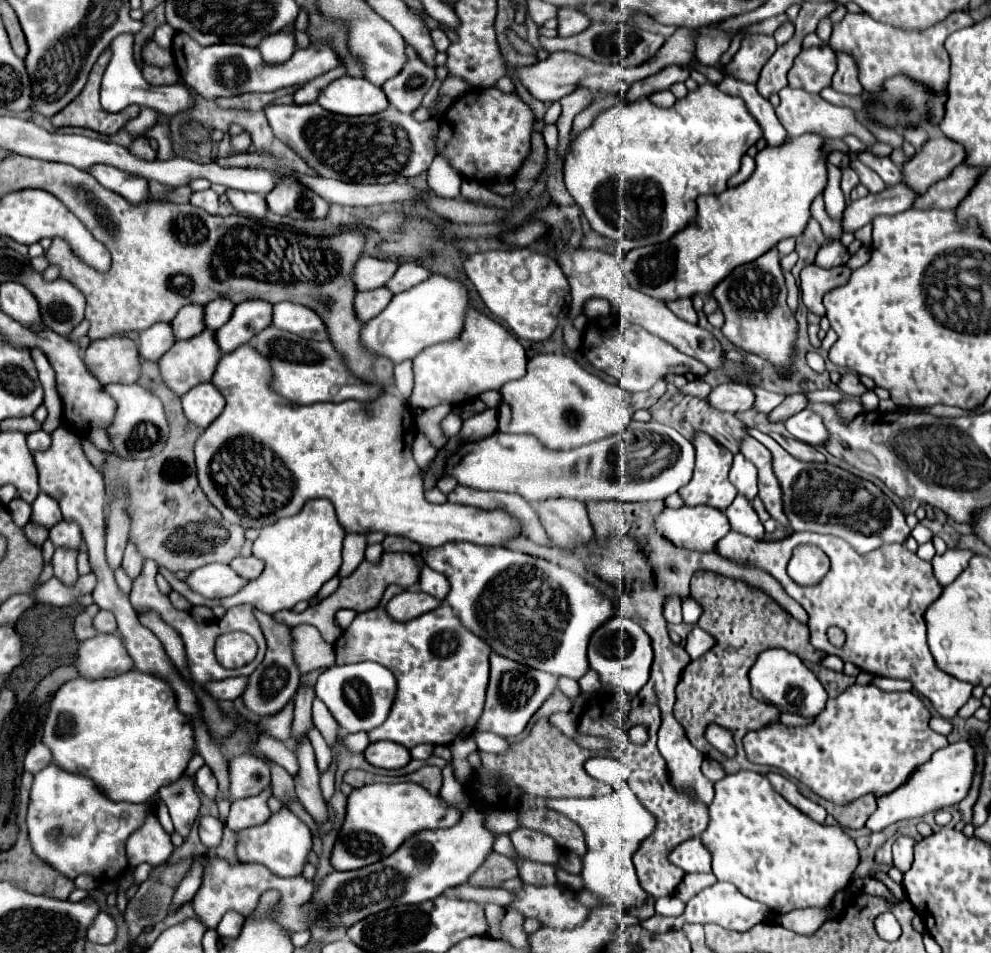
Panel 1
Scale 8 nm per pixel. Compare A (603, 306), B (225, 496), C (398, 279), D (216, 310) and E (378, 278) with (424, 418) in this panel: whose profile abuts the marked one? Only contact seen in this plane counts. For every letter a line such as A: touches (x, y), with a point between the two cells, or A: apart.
A: apart
B: touches (415, 423)
C: apart
D: apart
E: apart

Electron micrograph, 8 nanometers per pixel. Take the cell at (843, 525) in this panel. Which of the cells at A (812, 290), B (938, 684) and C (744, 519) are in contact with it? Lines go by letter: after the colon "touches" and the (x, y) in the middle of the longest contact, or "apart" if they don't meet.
A: apart
B: touches (847, 541)
C: apart

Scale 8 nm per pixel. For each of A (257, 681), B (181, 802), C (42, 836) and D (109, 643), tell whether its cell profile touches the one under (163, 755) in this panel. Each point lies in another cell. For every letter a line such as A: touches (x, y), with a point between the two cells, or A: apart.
A: apart
B: touches (169, 783)
C: touches (97, 787)
D: touches (106, 676)

